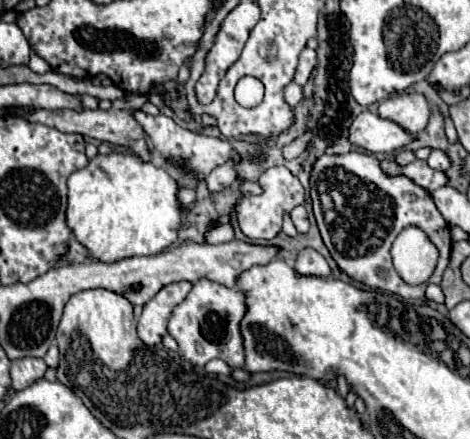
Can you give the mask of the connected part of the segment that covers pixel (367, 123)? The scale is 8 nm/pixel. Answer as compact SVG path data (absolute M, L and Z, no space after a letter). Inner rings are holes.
M363 111L351 125L351 143L369 153L395 153L409 145L413 135L391 119L381 119L377 113Z

